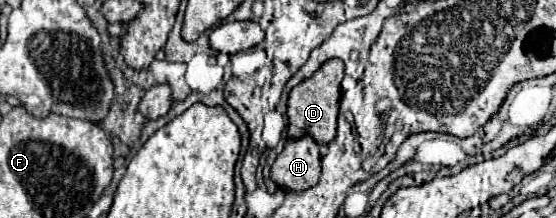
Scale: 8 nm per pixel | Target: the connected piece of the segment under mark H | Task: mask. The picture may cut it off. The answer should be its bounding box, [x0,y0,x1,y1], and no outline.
[271,135,319,191]

